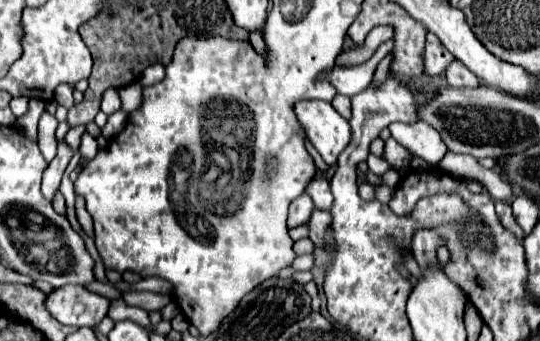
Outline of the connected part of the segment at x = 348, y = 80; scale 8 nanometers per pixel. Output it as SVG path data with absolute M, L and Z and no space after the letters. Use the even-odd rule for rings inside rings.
M393 39L381 44L366 63L354 65L354 67L334 67L330 73L324 73L322 77L330 79L336 85L336 91L340 95L358 95L370 85L374 69L392 50L393 44Z

